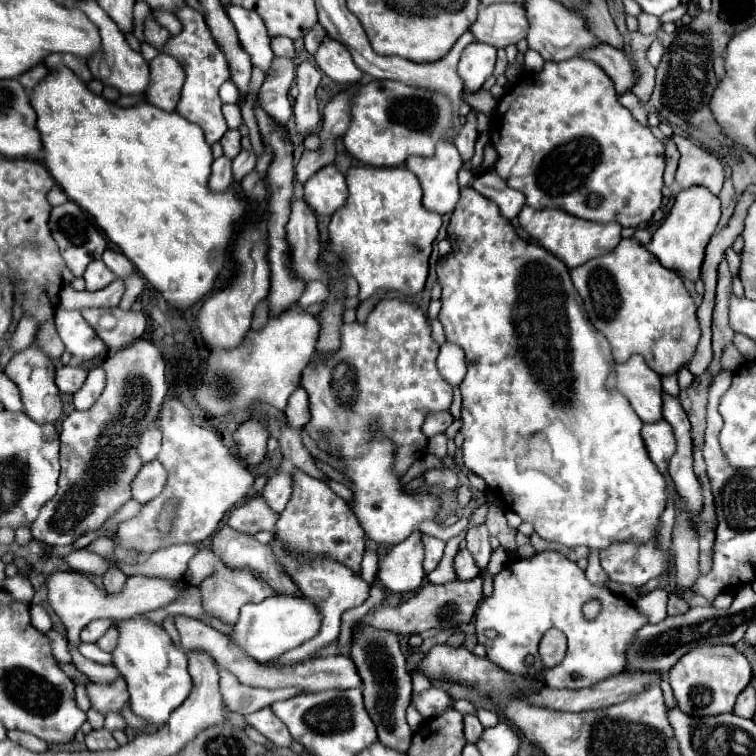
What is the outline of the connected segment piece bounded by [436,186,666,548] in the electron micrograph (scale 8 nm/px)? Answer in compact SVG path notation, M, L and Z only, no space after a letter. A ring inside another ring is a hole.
M470 186L460 190L460 200L452 212L448 234L454 238L454 250L442 256L436 266L438 282L442 286L442 310L438 320L444 326L446 342L458 344L464 350L468 364L468 372L460 384L464 422L462 460L466 468L484 478L488 488L500 500L512 502L504 506L516 512L524 522L530 522L534 532L544 540L570 548L604 548L624 540L646 542L656 534L660 514L666 506L666 480L648 458L640 438L642 422L632 414L628 398L616 390L616 360L612 358L608 340L594 330L592 322L582 312L566 264L542 246L520 238L510 220L500 216L498 206L476 194ZM544 426L558 430L558 434L560 428L568 426L574 436L572 448L568 450L562 440L554 440L550 446L552 434L536 432ZM528 434L533 434L529 446L526 442L526 452L516 460ZM552 456L562 464L558 472L562 482L556 482L544 472L530 470L536 460L552 460Z

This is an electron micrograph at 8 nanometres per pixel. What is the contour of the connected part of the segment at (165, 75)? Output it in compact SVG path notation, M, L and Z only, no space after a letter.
M160 52L150 62L152 86L146 92L146 100L166 112L174 112L180 100L180 90L184 84L184 70L176 58Z

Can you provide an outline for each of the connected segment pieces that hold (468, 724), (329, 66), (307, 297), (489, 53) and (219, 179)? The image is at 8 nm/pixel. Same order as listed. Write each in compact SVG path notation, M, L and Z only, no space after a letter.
M468 714L468 716L464 716L464 738L472 744L476 738L480 738L480 734L482 734L482 724L478 722L478 718L476 718L476 714Z
M328 36L322 40L314 58L316 58L318 68L330 80L334 80L338 84L348 84L350 86L350 84L358 84L364 78L362 70L358 70L356 64L352 62L352 56L348 54L348 50L340 42L336 42Z
M312 281L306 284L306 290L302 298L298 300L300 306L312 306L312 304L321 303L328 297L328 288L319 281Z
M472 42L464 48L460 62L458 62L458 74L464 80L464 92L472 94L480 90L480 86L492 76L496 62L496 48L490 44Z
M220 156L212 164L212 176L210 176L210 188L220 192L228 186L232 186L232 160L226 156Z

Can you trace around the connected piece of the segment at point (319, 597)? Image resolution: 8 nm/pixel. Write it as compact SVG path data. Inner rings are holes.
M278 540L272 542L272 550L276 554L276 558L280 558L280 564L286 566L286 572L292 576L292 580L298 584L300 592L304 596L308 596L310 600L316 602L316 606L320 608L320 614L322 614L322 624L320 624L320 630L314 638L310 638L310 642L304 642L302 646L294 648L294 650L288 650L284 652L280 658L276 658L272 664L276 666L294 666L298 662L304 662L304 660L310 660L312 654L316 654L316 650L336 642L338 638L338 632L340 632L340 616L344 610L348 608L354 608L354 606L360 606L366 598L368 598L368 590L370 586L360 578L360 576L354 576L352 570L348 570L344 564L338 564L334 560L322 560L322 558L316 558L316 560L306 560L304 564L298 564L296 558L292 558L282 546Z

